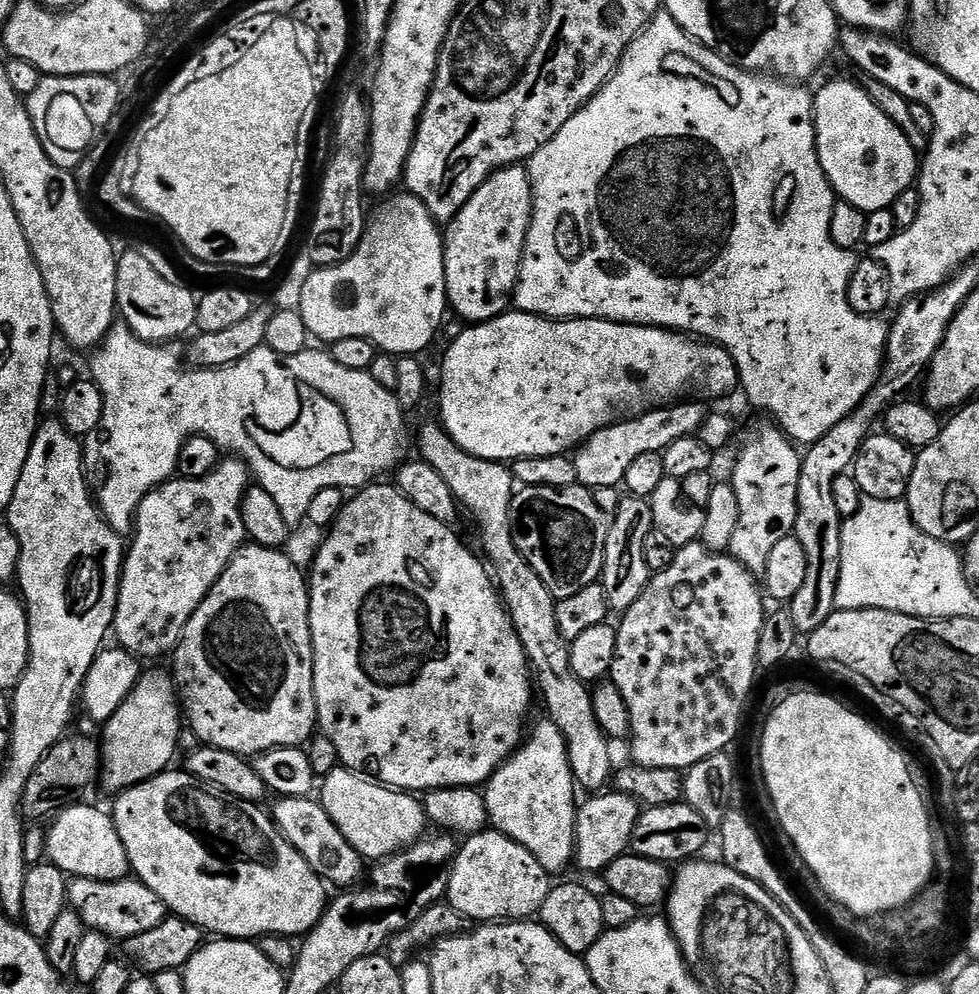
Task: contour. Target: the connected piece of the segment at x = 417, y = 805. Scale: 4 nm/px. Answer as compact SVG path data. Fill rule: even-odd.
M337 766L319 781L318 802L326 814L330 814L334 826L342 830L342 838L346 838L346 842L368 862L379 862L404 851L421 839L425 835L424 828L429 827L424 805L415 795L387 787L343 766Z

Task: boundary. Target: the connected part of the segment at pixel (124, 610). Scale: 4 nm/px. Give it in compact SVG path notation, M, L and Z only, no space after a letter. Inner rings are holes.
M224 458L216 469L202 478L185 480L173 478L164 483L142 502L136 511L134 531L126 548L124 567L120 570L120 589L116 603L116 616L112 620L111 631L115 643L141 661L156 660L159 656L175 653L180 645L186 622L202 606L206 594L218 582L222 570L234 558L234 554L245 543L240 503L244 491L250 486L247 464L239 458Z

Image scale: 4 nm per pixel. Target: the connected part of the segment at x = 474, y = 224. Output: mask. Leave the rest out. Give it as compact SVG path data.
M524 166L499 168L486 178L478 190L458 210L458 214L447 221L443 233L445 254L445 289L448 292L448 308L457 312L469 325L484 324L496 316L509 311L514 300L516 283L520 277L520 263L524 260L524 243L528 227L532 224L532 179Z

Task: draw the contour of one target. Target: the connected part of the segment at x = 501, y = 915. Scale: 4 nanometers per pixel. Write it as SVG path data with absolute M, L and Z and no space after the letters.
M485 830L463 841L452 864L452 873L448 879L446 903L454 906L469 922L524 922L535 917L550 887L550 874L538 862L536 853L526 850L518 842L511 840L505 832Z

